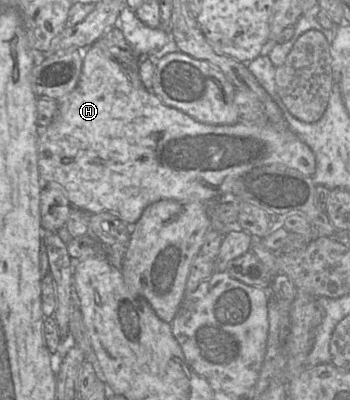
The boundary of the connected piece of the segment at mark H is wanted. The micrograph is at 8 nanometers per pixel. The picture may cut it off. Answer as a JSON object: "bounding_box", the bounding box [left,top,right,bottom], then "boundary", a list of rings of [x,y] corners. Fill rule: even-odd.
{"bounding_box":[38,45,316,226],"boundary":[[[97,45],[83,50],[82,71],[76,87],[60,101],[58,111],[52,122],[45,128],[39,128],[38,135],[38,169],[43,185],[55,185],[62,189],[70,204],[88,214],[108,213],[115,215],[129,226],[133,226],[143,211],[151,204],[165,199],[183,203],[211,202],[227,199],[232,195],[234,183],[254,168],[272,164],[282,164],[295,169],[301,174],[312,176],[316,169],[314,153],[309,146],[290,128],[275,129],[271,124],[254,125],[237,122],[233,125],[209,125],[198,122],[187,114],[165,105],[151,90],[134,87],[120,69],[118,62],[106,55]]]}

